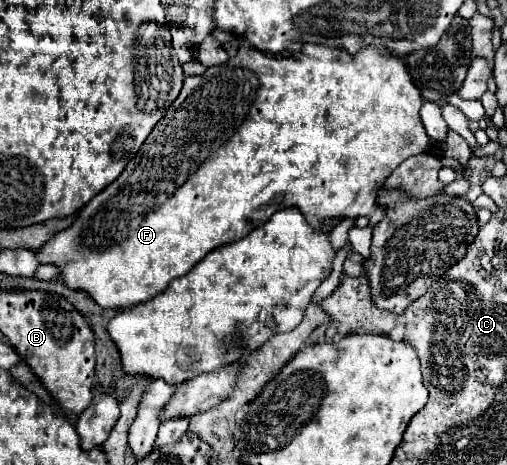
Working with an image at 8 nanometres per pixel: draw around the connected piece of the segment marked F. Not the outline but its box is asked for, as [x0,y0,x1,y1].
[39,42,431,308]

